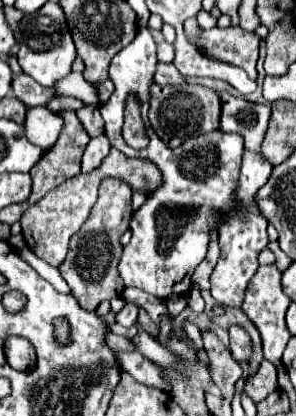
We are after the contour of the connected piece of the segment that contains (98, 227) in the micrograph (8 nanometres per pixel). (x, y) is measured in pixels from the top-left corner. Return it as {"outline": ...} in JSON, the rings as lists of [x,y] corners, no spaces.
{"outline":[[[104,178],[100,184],[98,202],[94,204],[90,218],[78,234],[70,240],[70,252],[60,264],[60,274],[68,282],[72,294],[86,310],[96,310],[102,300],[112,300],[122,294],[124,284],[118,276],[118,260],[122,254],[120,234],[128,230],[132,218],[132,188],[116,178]]]}

